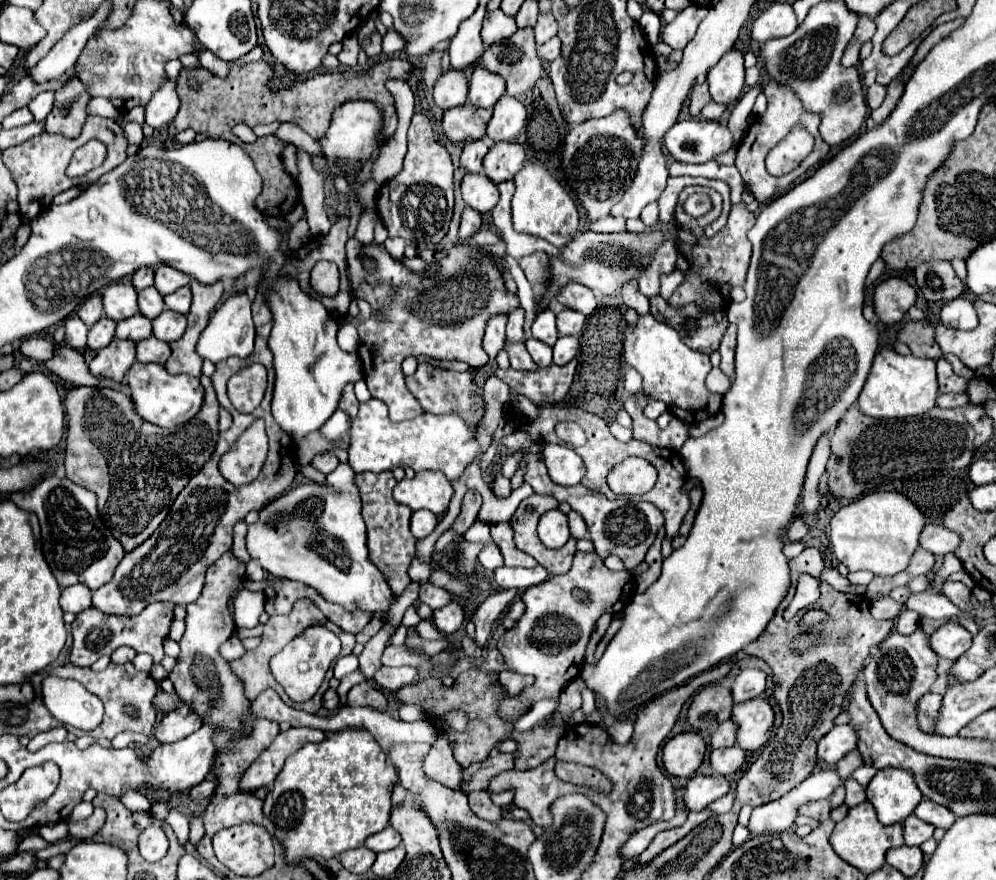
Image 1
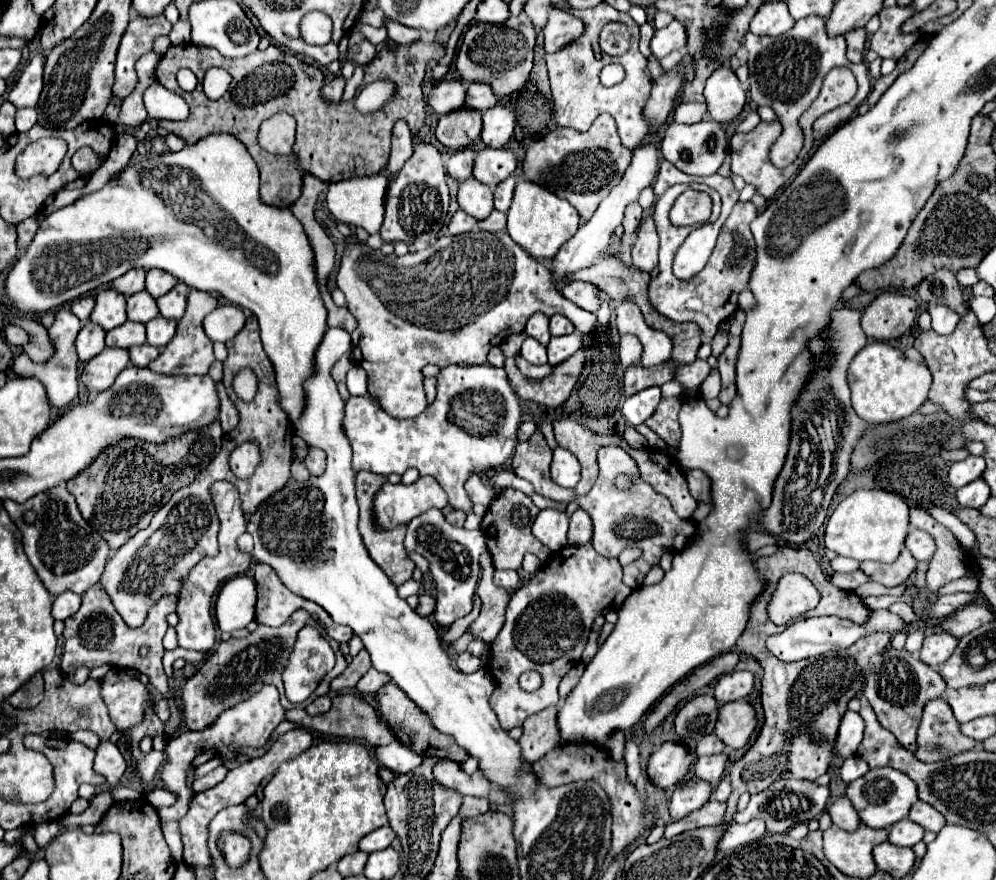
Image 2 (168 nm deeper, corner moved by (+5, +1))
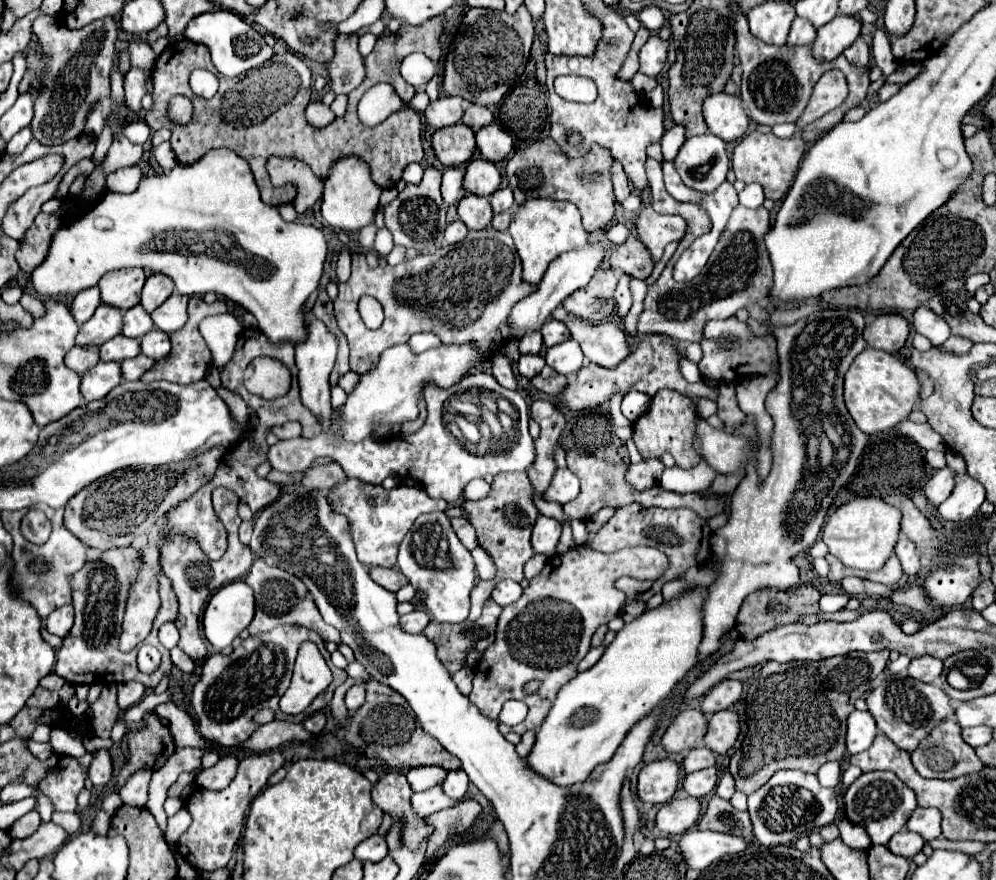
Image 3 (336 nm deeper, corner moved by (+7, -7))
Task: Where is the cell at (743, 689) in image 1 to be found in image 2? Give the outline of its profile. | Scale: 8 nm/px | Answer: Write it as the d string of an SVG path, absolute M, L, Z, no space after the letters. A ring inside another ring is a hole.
M730 672L720 676L720 680L714 686L714 698L718 704L726 704L732 700L746 698L754 686L754 674L752 672Z

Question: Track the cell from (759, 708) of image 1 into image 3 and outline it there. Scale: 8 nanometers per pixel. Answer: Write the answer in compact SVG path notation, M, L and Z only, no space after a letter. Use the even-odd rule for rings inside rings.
M734 710L716 712L710 718L708 732L706 732L706 746L716 754L726 754L740 736L740 718Z

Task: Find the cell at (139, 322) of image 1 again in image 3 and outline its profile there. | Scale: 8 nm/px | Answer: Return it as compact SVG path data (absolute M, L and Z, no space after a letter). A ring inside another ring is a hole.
M114 336L112 340L104 342L100 346L100 360L126 360L126 358L134 358L140 354L140 342L136 338L128 338L128 336Z

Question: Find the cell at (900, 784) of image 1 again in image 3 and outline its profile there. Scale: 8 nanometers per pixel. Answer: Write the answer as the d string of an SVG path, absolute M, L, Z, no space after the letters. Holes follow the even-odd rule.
M884 770L862 774L856 782L852 782L844 794L844 806L848 820L860 824L868 832L872 844L888 844L888 840L906 826L918 804L916 794L894 772Z

